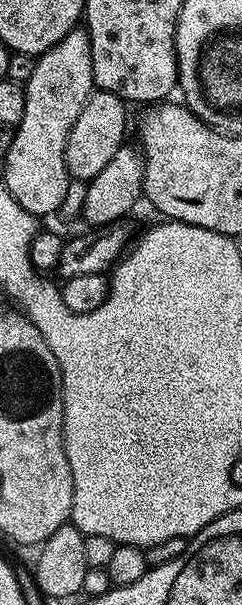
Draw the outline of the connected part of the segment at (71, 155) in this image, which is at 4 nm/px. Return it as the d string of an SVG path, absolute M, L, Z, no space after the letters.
M92 91L81 114L77 114L77 122L73 122L73 130L69 130L69 142L65 146L65 166L72 178L91 181L112 161L128 139L127 108L128 105L117 94Z

